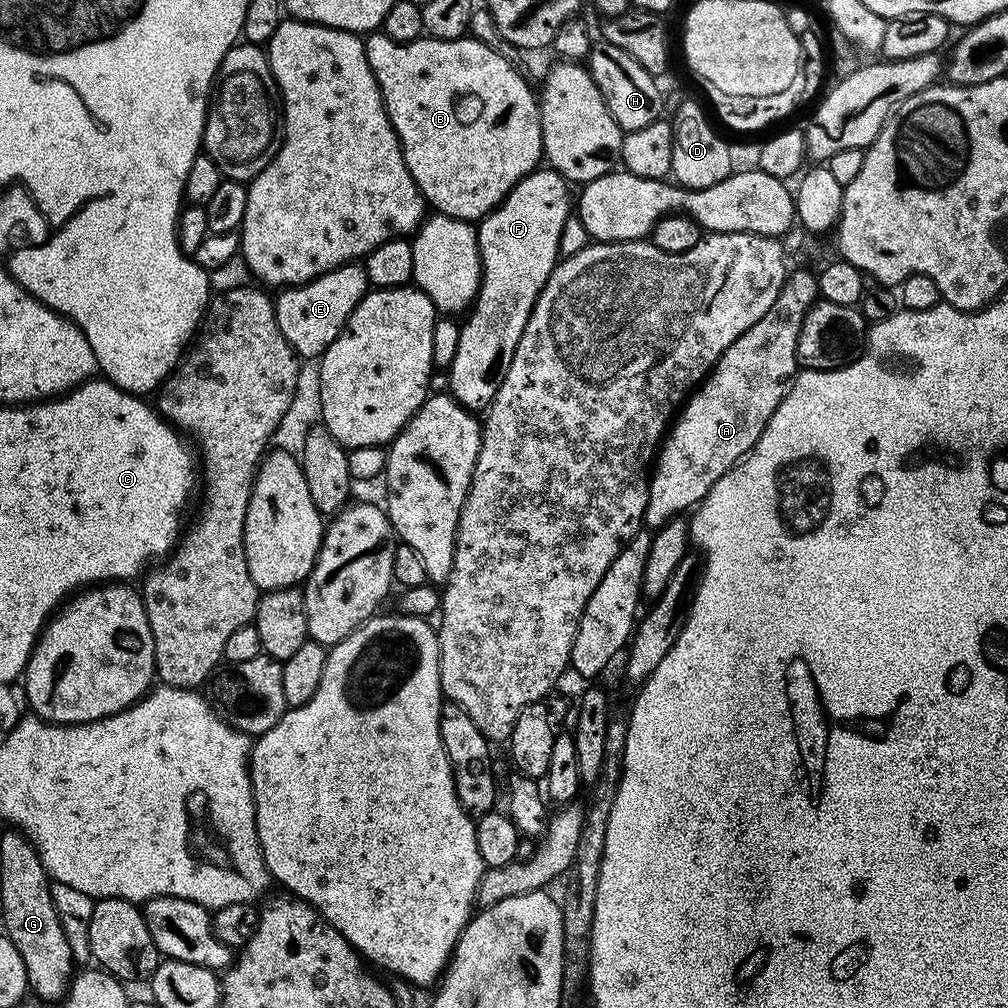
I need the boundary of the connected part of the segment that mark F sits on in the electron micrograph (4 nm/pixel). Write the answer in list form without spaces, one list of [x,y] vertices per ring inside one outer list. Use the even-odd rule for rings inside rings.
[[[538,168],[524,176],[508,192],[503,203],[483,217],[477,227],[481,265],[480,291],[476,293],[475,301],[467,313],[468,321],[459,325],[458,350],[452,359],[452,367],[446,372],[448,384],[452,387],[451,399],[462,408],[484,410],[495,398],[498,386],[514,358],[514,350],[522,338],[522,330],[526,330],[526,322],[534,310],[534,302],[559,261],[558,250],[562,248],[564,224],[571,213],[569,185],[556,169],[545,169]]]

